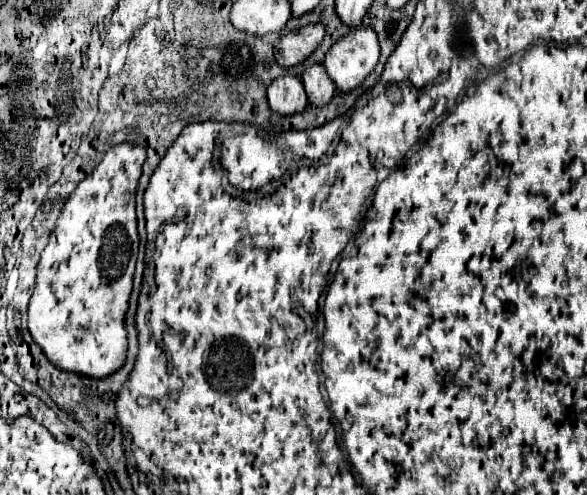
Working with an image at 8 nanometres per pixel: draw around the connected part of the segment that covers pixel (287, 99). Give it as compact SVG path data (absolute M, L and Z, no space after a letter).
M280 76L268 86L268 102L274 112L284 116L302 112L308 106L308 98L302 80L296 76Z

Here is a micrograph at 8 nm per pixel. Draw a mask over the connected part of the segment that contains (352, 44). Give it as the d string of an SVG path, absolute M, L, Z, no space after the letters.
M360 24L334 42L324 58L326 72L340 92L354 90L372 72L380 56L378 36L368 24Z

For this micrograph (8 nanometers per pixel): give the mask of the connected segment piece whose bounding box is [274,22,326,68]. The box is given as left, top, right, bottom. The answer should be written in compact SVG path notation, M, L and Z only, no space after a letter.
M308 24L302 26L300 30L292 30L290 34L282 36L276 42L276 50L274 50L274 58L280 66L296 66L298 62L302 62L308 54L312 54L316 50L316 46L322 42L324 38L324 24Z

